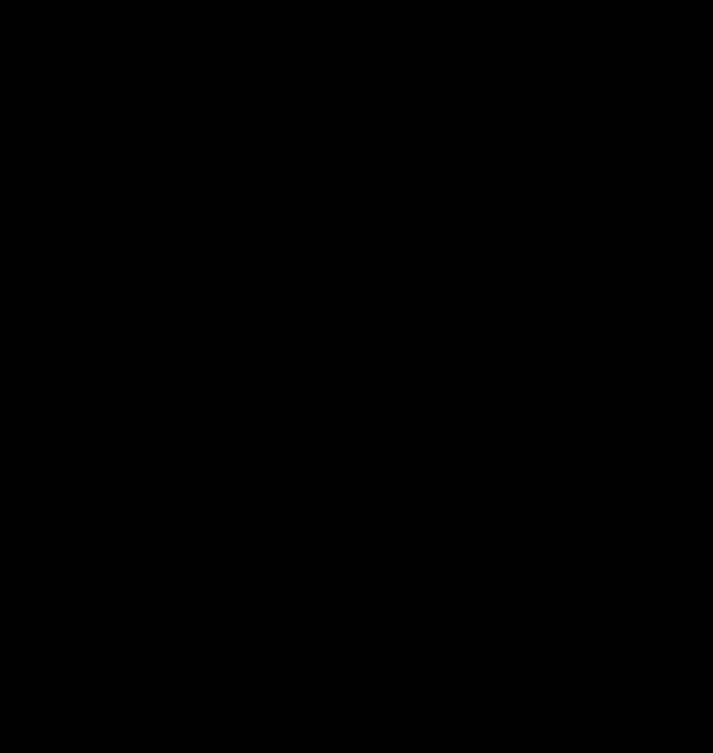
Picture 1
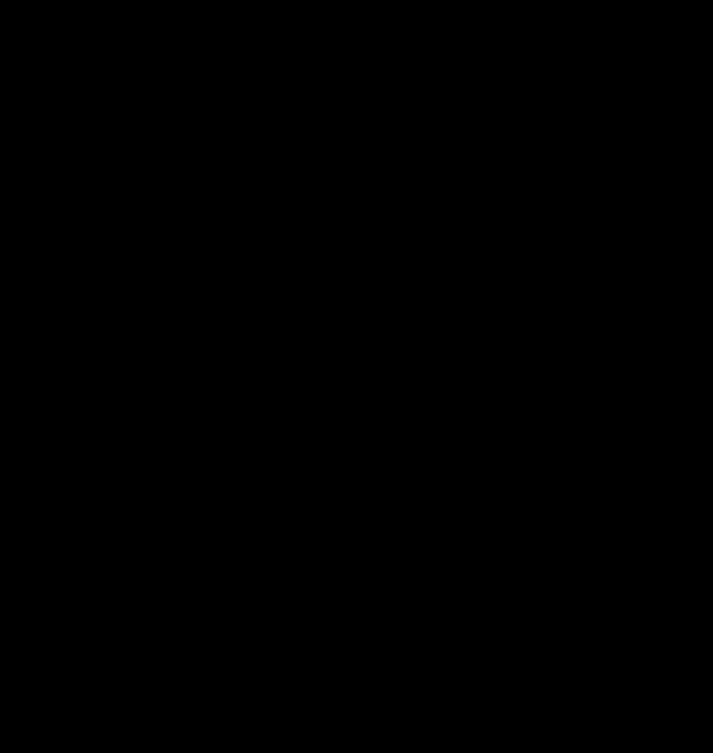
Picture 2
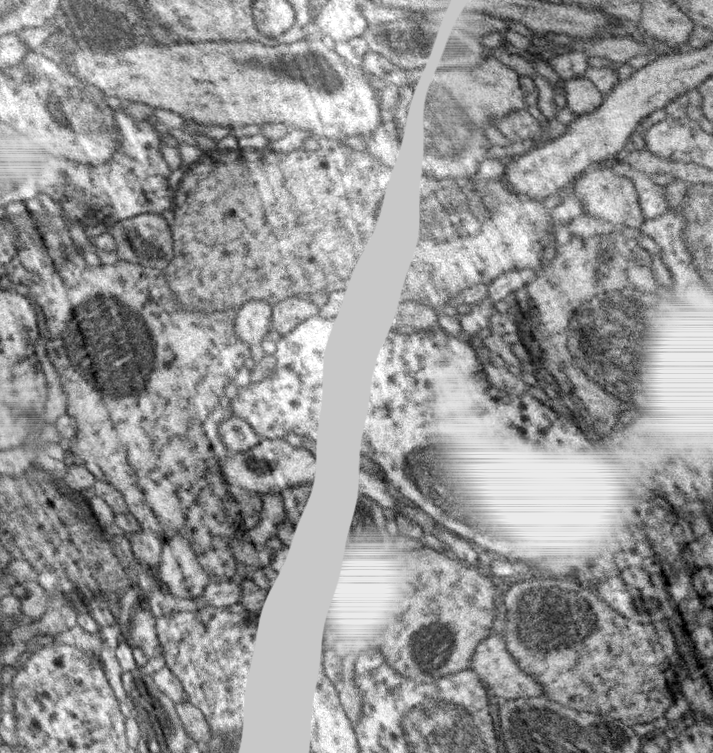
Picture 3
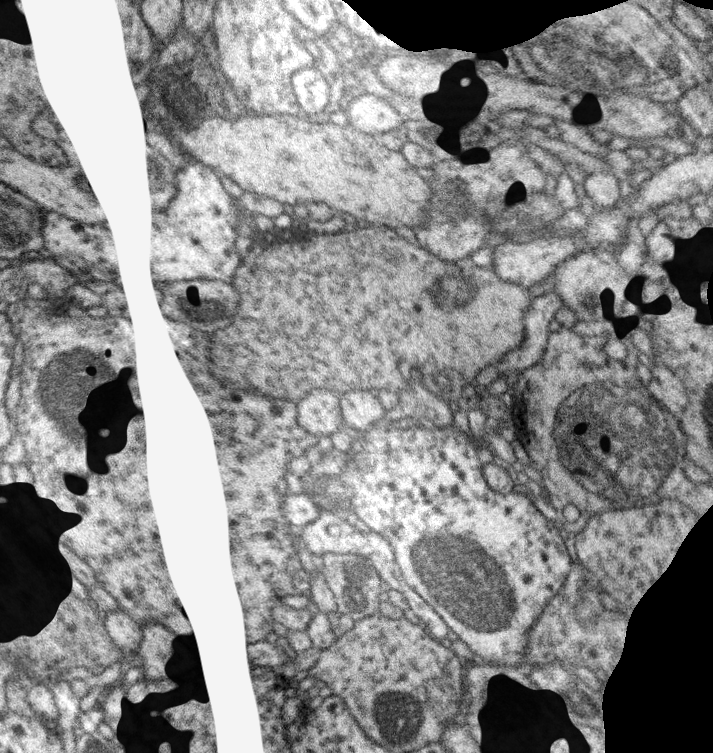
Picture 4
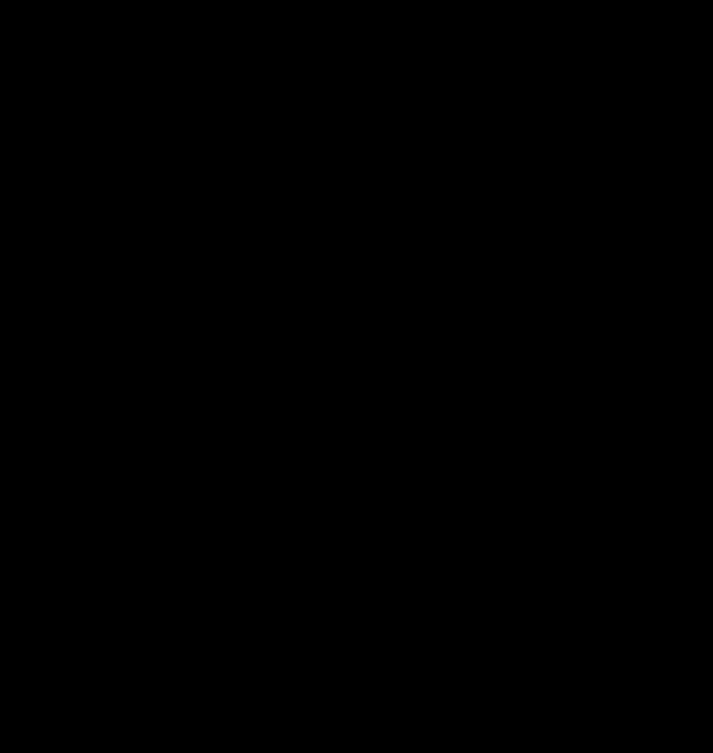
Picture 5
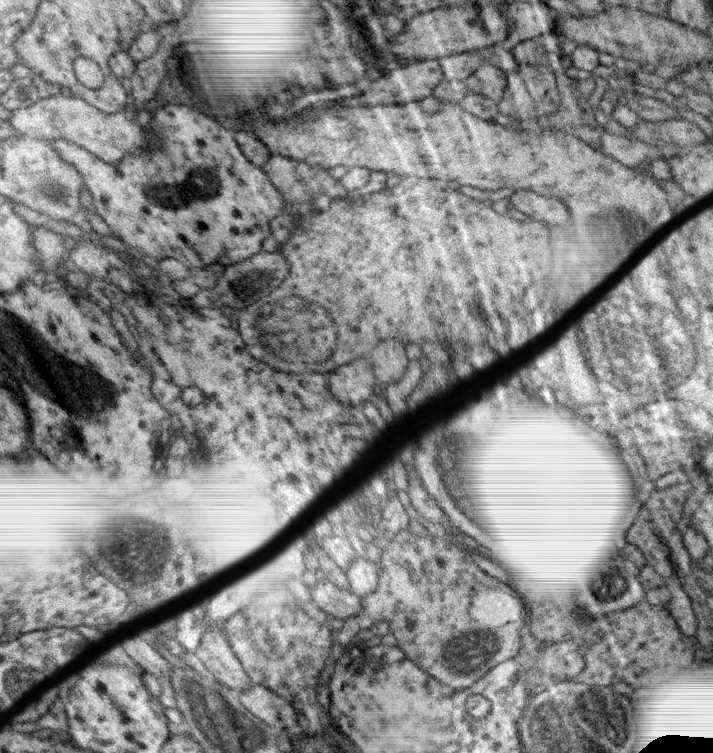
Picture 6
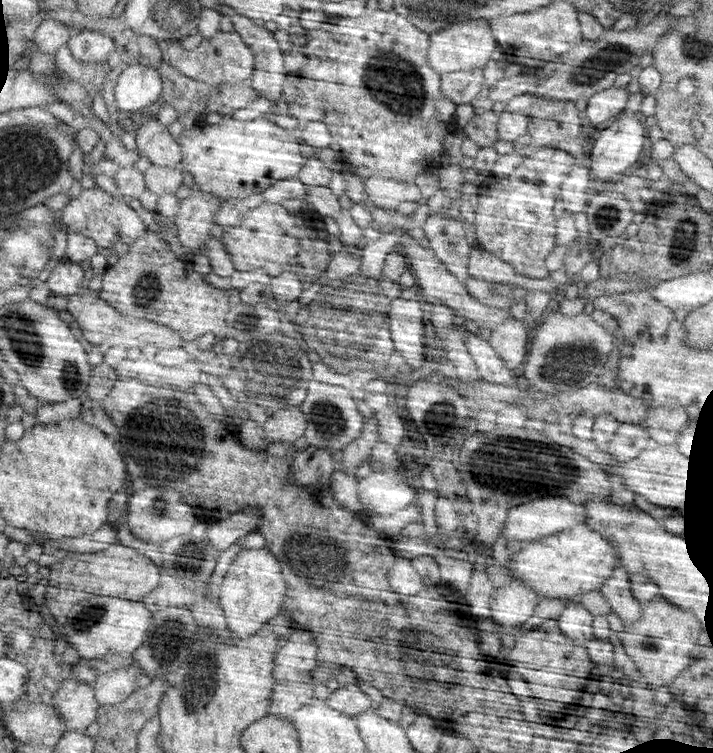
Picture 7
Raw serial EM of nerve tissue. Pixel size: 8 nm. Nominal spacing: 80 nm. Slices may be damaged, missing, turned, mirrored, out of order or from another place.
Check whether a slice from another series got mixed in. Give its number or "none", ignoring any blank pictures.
7

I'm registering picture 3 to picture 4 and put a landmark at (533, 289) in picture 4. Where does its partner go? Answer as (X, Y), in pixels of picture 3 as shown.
(541, 207)

